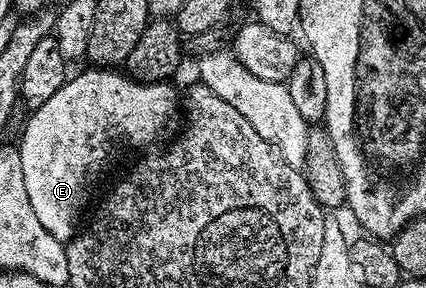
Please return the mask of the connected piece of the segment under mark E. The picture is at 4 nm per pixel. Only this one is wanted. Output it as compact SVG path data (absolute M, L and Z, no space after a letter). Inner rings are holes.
M87 67L84 73L72 76L57 91L57 95L53 95L49 99L49 103L45 103L40 109L34 110L30 114L31 118L27 121L27 126L23 129L23 138L17 142L17 148L21 155L21 172L25 175L25 192L29 194L29 203L33 207L33 212L37 215L37 219L41 222L41 227L45 227L45 231L49 231L49 235L53 235L53 239L64 243L71 240L77 232L75 224L79 221L79 216L83 213L83 208L87 205L87 200L91 197L91 188L99 181L99 176L103 173L103 168L107 165L107 160L111 157L111 152L118 147L119 144L128 145L131 149L139 149L142 145L151 145L167 128L171 125L171 120L178 114L181 109L180 102L175 101L174 84L165 81L137 81L134 77L123 71L116 71L111 67Z

